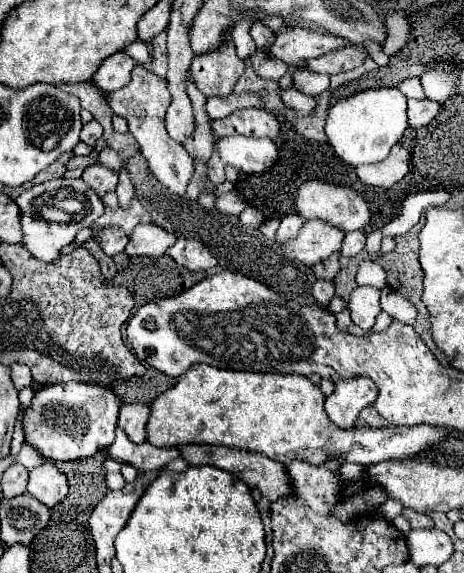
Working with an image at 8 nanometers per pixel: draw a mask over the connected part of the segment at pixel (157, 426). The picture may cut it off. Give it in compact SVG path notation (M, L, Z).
M194 364L178 380L176 386L152 402L146 430L148 442L154 446L224 444L260 452L282 464L294 458L322 464L324 460L338 456L344 462L370 466L384 460L412 458L418 450L426 450L426 446L432 446L438 438L448 434L444 428L428 424L340 428L330 422L324 410L322 390L306 376L298 374L234 372L208 364Z

